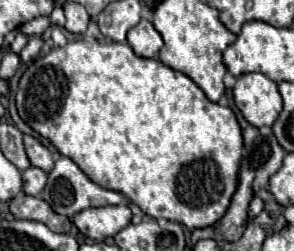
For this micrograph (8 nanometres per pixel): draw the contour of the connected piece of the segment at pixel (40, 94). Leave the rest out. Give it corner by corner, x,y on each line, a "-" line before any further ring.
54,26
51,29
51,39
53,42
52,49
48,55
44,55
44,57
38,57
38,59
34,59
30,65
28,65
28,69
24,71
24,75
20,77
20,85
18,85
18,93
16,93
16,107
18,107
18,113
20,113
20,117
34,129
34,131
38,131
42,137
46,137
46,139
50,139
50,143
62,153
62,155
66,155
66,157
74,157
74,161
78,161
78,165
82,165
82,171
94,181
94,183
98,183
98,185
102,185
104,189
112,189
112,191
118,191
118,193
122,193
124,197
128,197
134,205
138,205
146,215
150,215
150,217
154,217
154,219
168,219
168,221
178,221
178,223
182,223
182,225
186,225
186,227
190,227
190,229
196,229
196,227
210,227
210,225
214,225
216,221
220,221
222,219
222,215
226,213
226,209
228,209
228,205
230,205
230,201
232,201
232,195
234,195
234,191
236,191
236,187
238,187
238,175
240,175
240,161
242,161
242,131
240,131
240,125
238,125
238,121
236,121
236,115
234,115
234,111
230,109
230,107
222,107
222,105
218,105
218,103
212,103
206,95
204,95
204,91
188,77
188,75
184,75
184,73
180,73
180,71
174,71
174,69
170,69
170,67
166,67
162,61
158,61
158,59
154,59
154,57
138,57
132,49
130,49
130,45
120,45
120,43
111,43
109,38
103,36
102,39
89,39
88,35
89,26
87,29
87,33
83,34
73,34
67,31
64,27

